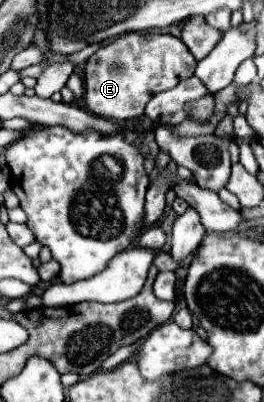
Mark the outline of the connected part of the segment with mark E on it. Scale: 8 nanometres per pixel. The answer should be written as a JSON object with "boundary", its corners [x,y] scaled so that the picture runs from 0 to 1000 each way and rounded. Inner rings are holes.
{"boundary":[[[489,80],[367,124],[322,164],[322,234],[330,274],[360,289],[473,303],[549,279],[557,254],[686,199],[731,189],[746,154],[716,119],[648,85]]]}

